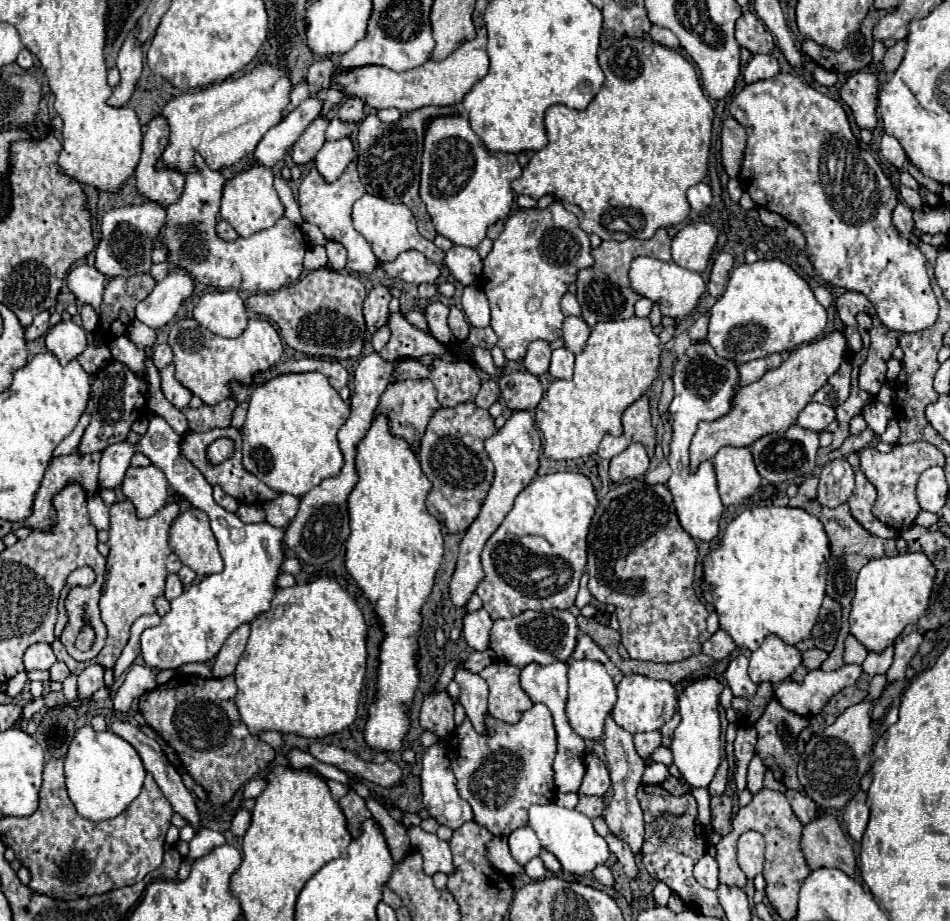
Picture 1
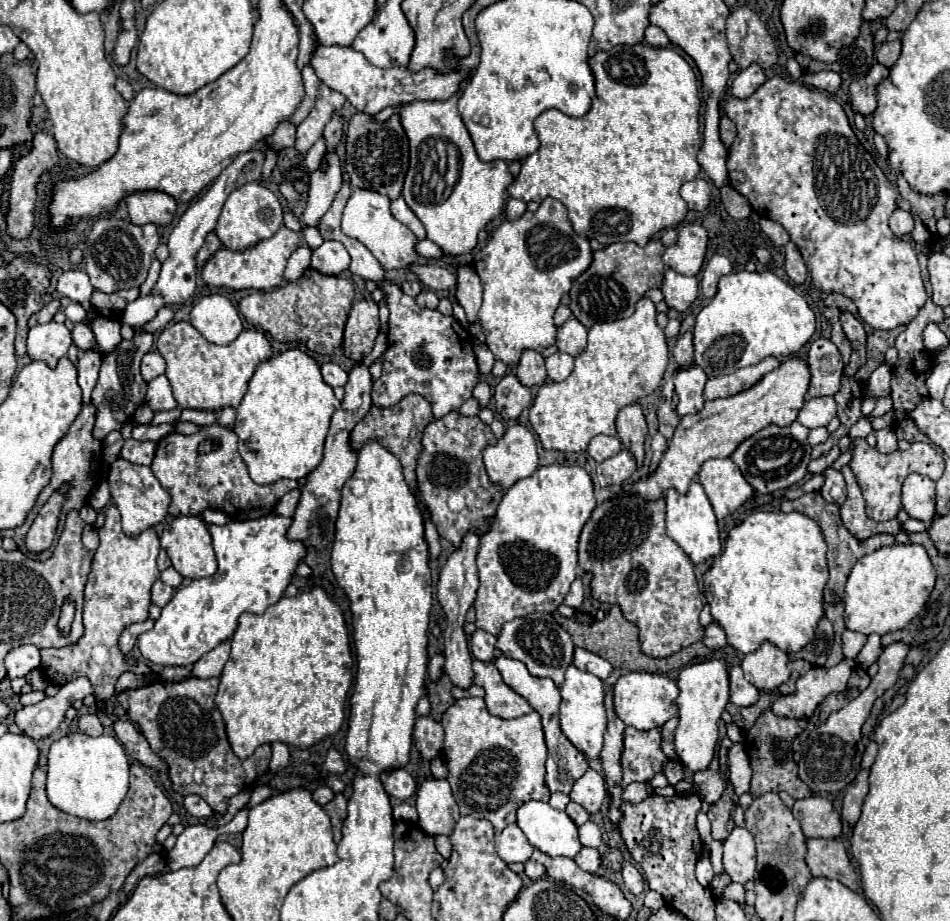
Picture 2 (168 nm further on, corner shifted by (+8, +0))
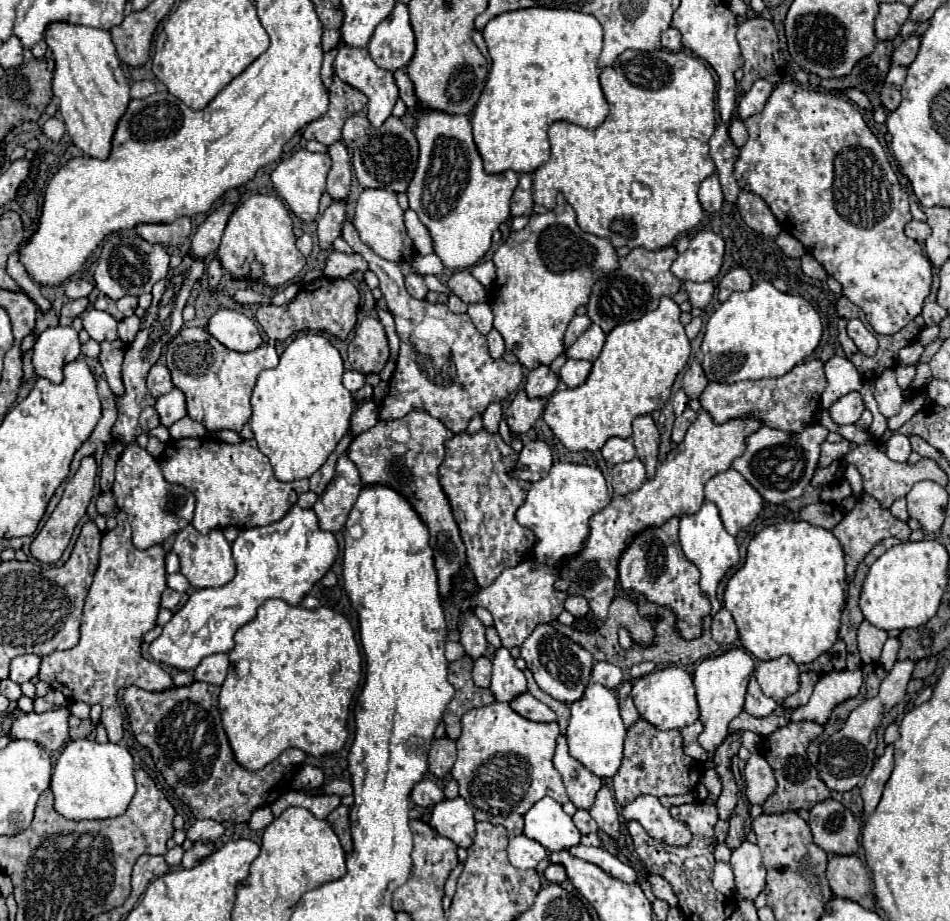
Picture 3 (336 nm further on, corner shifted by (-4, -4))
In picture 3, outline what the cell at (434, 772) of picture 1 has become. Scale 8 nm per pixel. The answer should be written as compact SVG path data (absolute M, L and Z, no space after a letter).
M464 798L438 802L432 808L432 818L428 824L436 828L438 834L444 834L460 848L470 848L476 836L472 808L464 802Z

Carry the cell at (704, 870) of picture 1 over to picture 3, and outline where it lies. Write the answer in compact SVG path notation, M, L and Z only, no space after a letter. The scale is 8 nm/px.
M716 862L714 866L714 876L712 876L712 884L718 892L722 892L724 896L732 896L734 892L734 874L730 864L726 862Z

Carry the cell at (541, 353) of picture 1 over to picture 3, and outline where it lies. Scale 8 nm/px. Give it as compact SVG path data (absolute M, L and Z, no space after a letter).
M548 366L534 368L526 378L526 394L528 398L544 398L550 396L558 386L556 374Z

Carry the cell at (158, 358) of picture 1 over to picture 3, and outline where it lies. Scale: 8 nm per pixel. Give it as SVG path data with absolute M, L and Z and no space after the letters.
M156 364L156 366L150 368L146 384L148 384L148 390L154 398L160 398L174 388L172 380L170 380L170 374L168 374L168 368L164 364Z

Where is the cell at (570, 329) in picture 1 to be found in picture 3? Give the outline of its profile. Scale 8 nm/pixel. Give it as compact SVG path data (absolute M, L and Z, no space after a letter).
M592 324L566 352L568 358L582 358L582 360L588 360L588 362L594 362L600 352L602 352L602 346L606 342L606 334L602 332L600 326Z

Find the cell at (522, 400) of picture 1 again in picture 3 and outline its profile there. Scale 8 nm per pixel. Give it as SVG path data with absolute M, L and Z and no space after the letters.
M518 392L512 404L506 408L504 420L512 434L524 434L534 426L542 410L544 410L544 404L540 398L528 398L526 392Z

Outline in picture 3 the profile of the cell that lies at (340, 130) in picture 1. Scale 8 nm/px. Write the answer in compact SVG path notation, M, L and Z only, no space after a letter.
M296 150L290 156L284 156L270 174L270 180L276 188L276 192L302 222L312 222L318 216L318 202L320 202L322 194L326 192L326 176L328 176L330 164L332 162L330 162L328 154Z

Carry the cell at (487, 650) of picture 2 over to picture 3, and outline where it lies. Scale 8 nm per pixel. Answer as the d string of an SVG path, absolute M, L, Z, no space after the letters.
M504 646L498 648L492 662L494 670L492 670L490 690L494 692L498 702L512 702L516 696L526 692L526 676L522 670L516 668L508 648Z

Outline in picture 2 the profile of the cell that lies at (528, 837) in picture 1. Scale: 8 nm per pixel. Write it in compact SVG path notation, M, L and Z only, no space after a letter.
M512 824L506 826L496 838L496 852L504 862L526 862L534 848L530 846L528 838L518 828L518 824Z

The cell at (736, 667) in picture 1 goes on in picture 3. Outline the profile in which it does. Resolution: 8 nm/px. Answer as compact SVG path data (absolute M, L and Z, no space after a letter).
M752 676L752 678L750 678L750 684L748 684L748 694L746 694L744 710L746 710L748 714L752 714L752 716L768 716L768 714L772 714L776 708L778 708L778 704L776 704L772 698L768 698L768 696L762 694L756 678Z

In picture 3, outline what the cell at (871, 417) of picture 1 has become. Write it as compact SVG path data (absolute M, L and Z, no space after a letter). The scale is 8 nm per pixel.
M892 434L892 438L886 442L886 454L896 460L896 462L906 462L906 458L910 456L912 448L910 448L910 440L904 434Z

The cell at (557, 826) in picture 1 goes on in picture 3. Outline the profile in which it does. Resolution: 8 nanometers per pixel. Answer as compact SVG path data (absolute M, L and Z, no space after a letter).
M550 796L538 800L524 814L524 834L540 842L550 852L564 850L580 842L580 832L576 830L572 818Z

